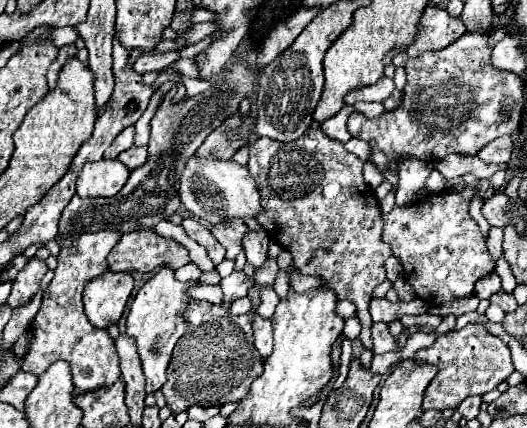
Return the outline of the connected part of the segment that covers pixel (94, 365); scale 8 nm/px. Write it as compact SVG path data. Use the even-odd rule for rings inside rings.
M97 231L97 233L81 233L75 239L71 249L61 249L57 255L57 269L55 277L47 287L47 295L43 297L41 309L33 319L33 341L29 353L21 361L21 369L33 375L41 375L49 363L63 359L71 365L73 383L77 393L93 391L99 387L113 385L121 377L119 369L119 355L115 341L109 337L107 329L97 329L91 325L83 311L79 281L81 277L97 277L107 269L107 255L113 245L119 241L117 231Z

